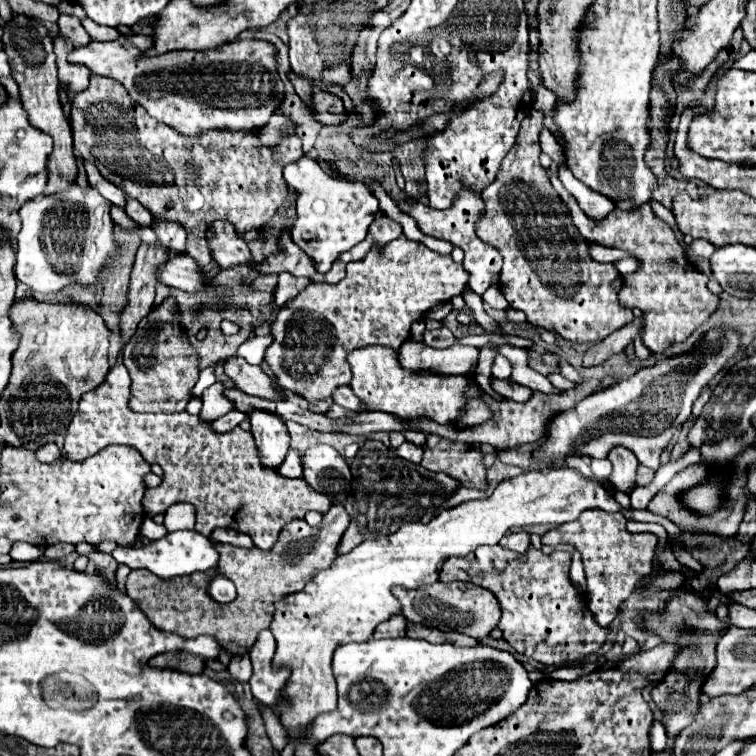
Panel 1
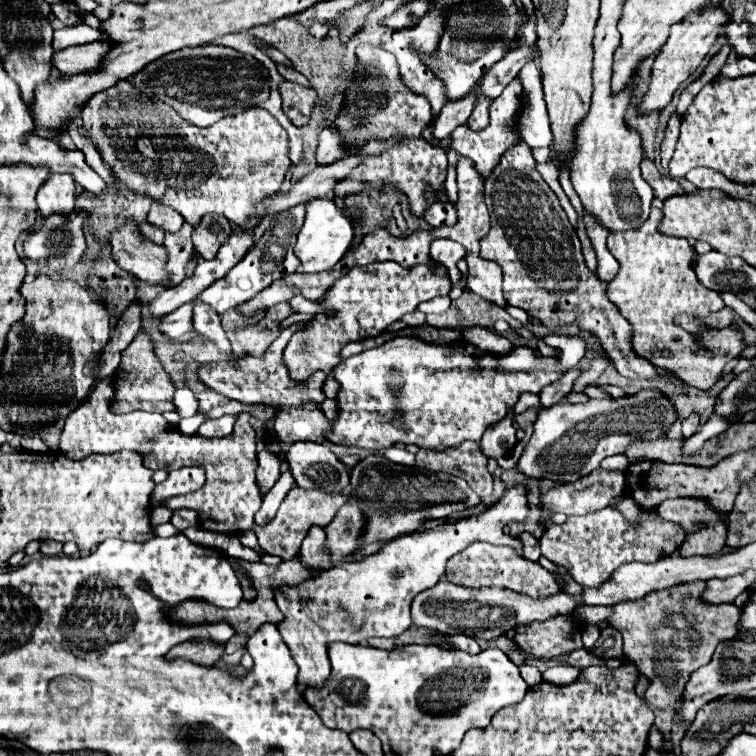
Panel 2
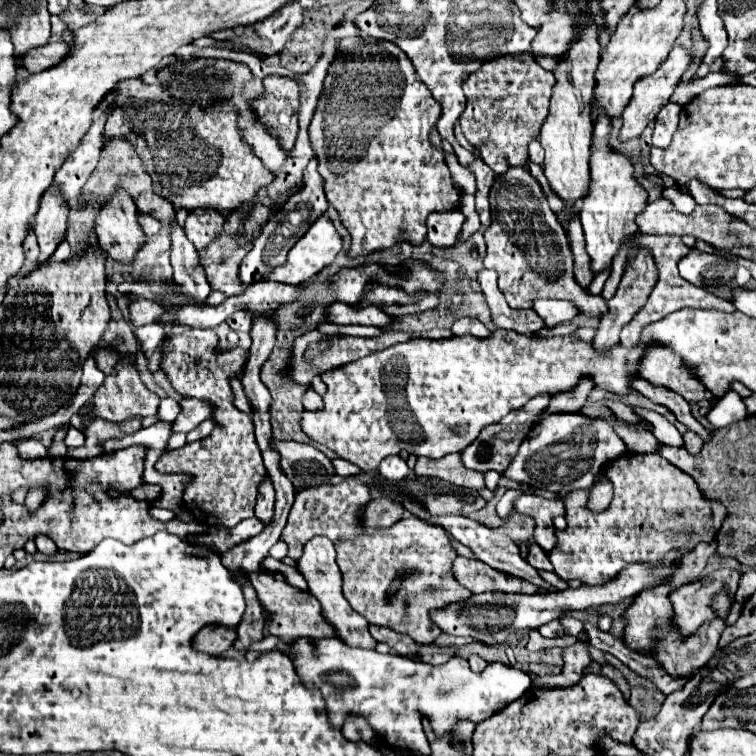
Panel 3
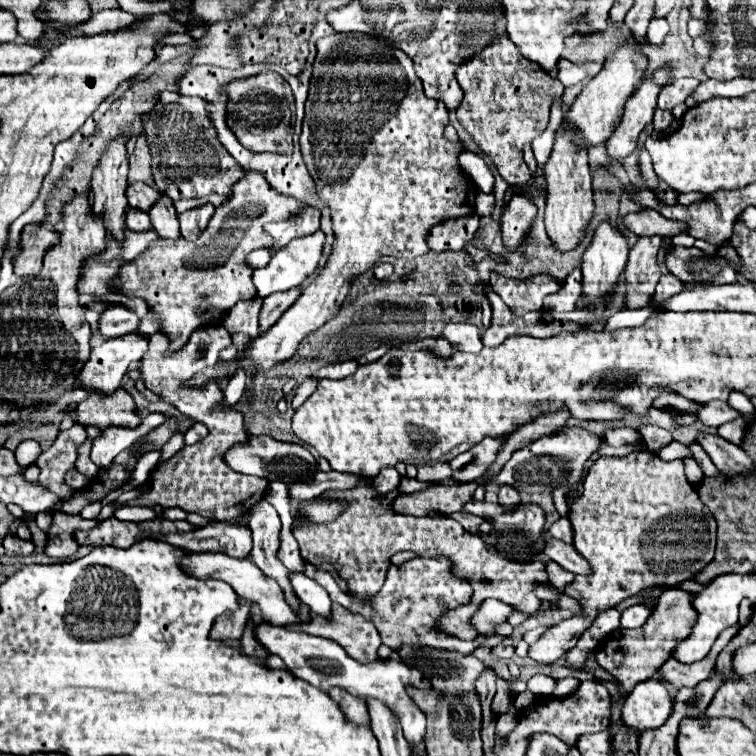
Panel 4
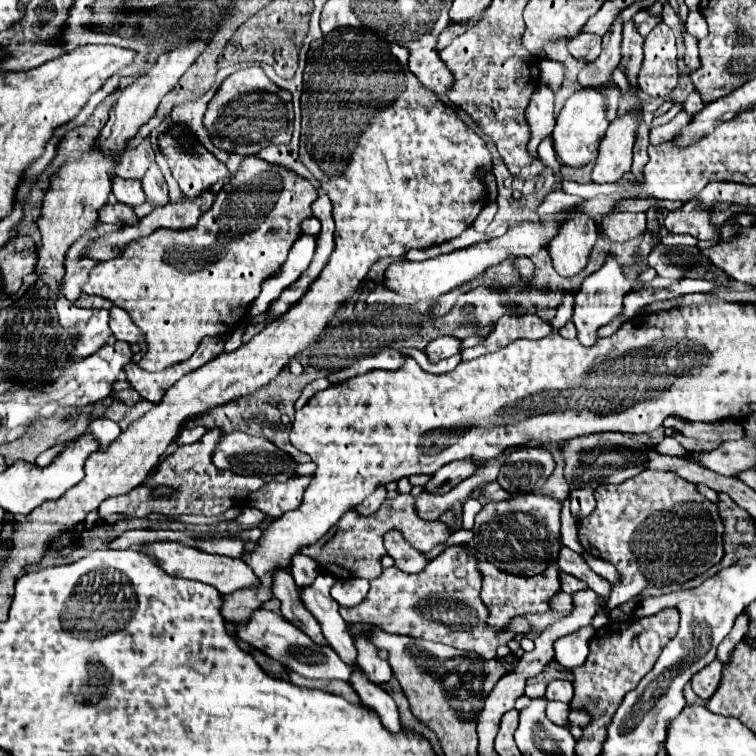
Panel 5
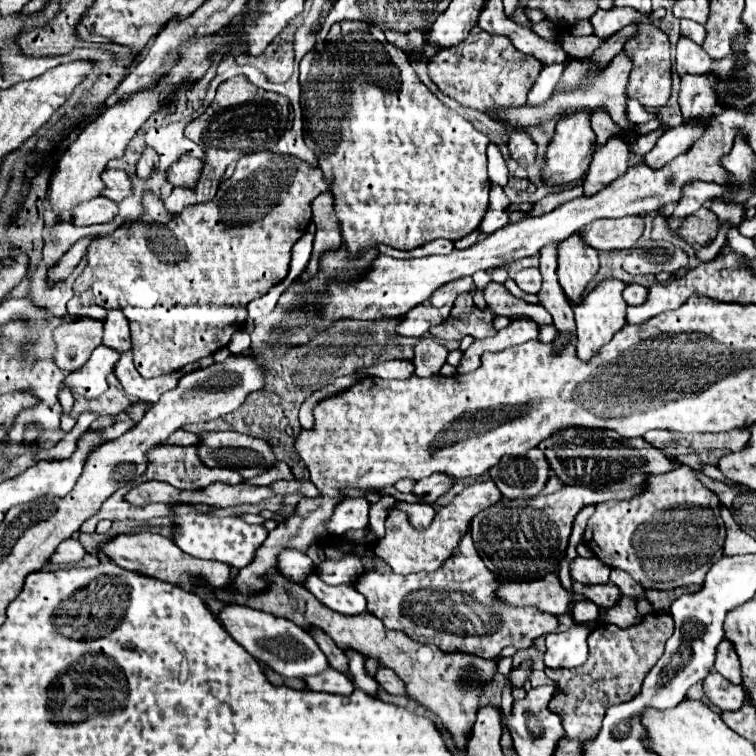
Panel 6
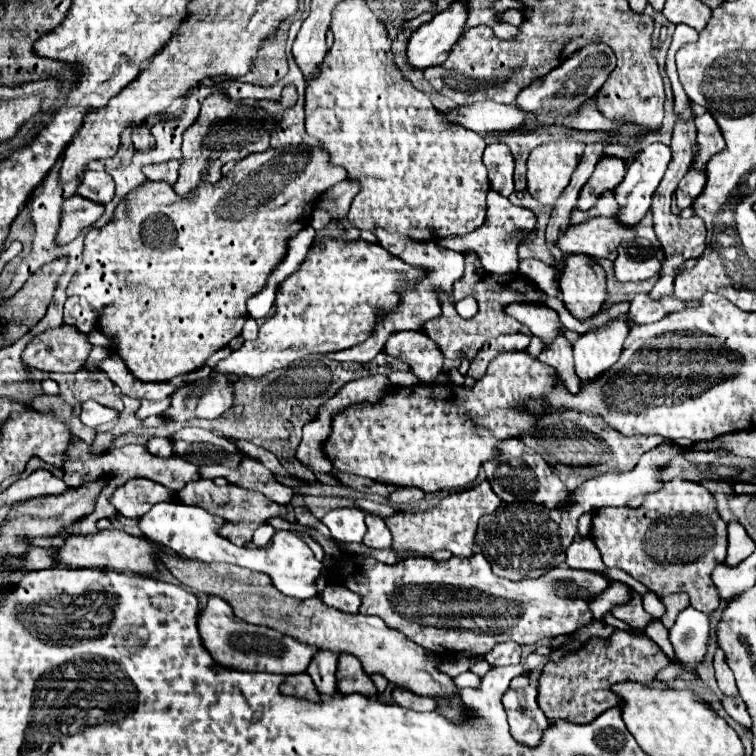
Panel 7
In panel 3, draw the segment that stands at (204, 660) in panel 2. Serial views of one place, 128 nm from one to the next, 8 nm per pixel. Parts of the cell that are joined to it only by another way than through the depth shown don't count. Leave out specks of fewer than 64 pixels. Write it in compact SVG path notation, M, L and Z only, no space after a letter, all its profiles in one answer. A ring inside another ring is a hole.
M206 626L194 636L192 648L202 654L222 656L230 650L234 640L236 640L236 630L228 630L220 626ZM269 635L264 637L261 641L252 643L246 650L246 652L266 652L268 650L275 649L278 643L279 638L276 638L276 636Z

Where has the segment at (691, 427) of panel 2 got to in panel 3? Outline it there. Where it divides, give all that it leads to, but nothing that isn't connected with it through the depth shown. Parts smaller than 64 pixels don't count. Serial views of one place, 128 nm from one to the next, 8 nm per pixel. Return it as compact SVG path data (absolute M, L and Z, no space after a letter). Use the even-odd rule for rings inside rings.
M687 430L683 435L684 446L690 454L699 454L702 450L703 440L694 432Z

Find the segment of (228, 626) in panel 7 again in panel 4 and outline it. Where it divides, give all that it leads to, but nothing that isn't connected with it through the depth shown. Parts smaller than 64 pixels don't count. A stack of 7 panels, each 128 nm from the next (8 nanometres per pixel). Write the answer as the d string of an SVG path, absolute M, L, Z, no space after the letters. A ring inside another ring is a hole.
M266 622L256 626L256 638L268 648L270 654L276 654L282 658L294 676L310 682L318 690L328 692L332 688L342 688L356 698L362 698L362 700L374 698L374 700L384 702L388 706L388 710L400 720L402 730L404 730L404 738L410 744L422 742L422 738L424 738L424 714L418 710L418 706L406 694L408 686L414 686L422 692L432 690L430 680L424 678L418 668L412 668L412 666L404 664L402 660L392 660L392 658L374 660L374 662L364 664L364 662L358 662L352 656L348 656L348 652L340 644L336 644L334 640L310 636L304 632L290 632L286 628L270 626Z

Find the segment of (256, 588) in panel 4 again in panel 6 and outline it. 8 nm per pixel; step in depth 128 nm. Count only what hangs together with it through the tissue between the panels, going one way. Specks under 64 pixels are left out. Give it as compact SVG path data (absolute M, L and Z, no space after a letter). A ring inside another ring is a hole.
M150 532L120 534L112 542L104 544L102 552L126 570L134 570L134 572L140 572L140 574L146 574L146 576L152 576L152 578L158 578L170 584L196 586L200 584L200 580L204 580L204 584L212 588L224 588L224 584L230 584L232 580L232 568L228 564L222 564L216 560L194 558L182 552L180 548L176 548L176 544L172 544L170 538L164 538L160 534L150 534Z

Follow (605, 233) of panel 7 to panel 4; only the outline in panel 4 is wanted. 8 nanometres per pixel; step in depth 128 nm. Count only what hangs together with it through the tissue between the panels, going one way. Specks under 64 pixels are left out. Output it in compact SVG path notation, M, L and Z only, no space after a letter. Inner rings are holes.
M644 208L636 214L628 214L624 222L626 222L626 228L636 236L662 236L664 238L664 236L676 236L680 232L686 232L688 228L684 222L668 220L652 208Z

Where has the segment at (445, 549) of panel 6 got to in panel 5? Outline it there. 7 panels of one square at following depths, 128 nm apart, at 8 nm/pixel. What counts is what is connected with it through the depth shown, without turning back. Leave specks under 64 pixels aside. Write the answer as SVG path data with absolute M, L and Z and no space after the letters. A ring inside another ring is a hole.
M490 482L490 484L486 484L486 486L484 486L484 492L486 492L486 496L488 496L490 500L494 500L494 502L502 502L502 500L512 498L512 494L510 494L508 490L504 490L498 482ZM388 532L384 536L384 546L388 548L388 554L394 558L396 566L404 572L420 572L428 564L428 558L414 550L400 532Z

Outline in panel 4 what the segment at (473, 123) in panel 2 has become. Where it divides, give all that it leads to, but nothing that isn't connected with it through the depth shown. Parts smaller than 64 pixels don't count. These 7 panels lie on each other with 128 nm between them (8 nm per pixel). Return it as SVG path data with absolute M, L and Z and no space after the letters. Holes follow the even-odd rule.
M498 38L486 50L476 52L474 58L470 58L464 66L458 68L456 80L460 82L460 86L464 90L464 100L456 110L460 124L480 146L482 154L486 158L490 158L490 162L496 166L498 174L512 186L522 186L524 182L530 180L530 170L522 158L522 148L524 148L524 144L532 142L536 136L540 136L548 128L552 102L560 100L562 92L564 92L562 82L552 78L538 64L524 60L524 56L520 56L520 52L516 54L516 44L512 44L508 38Z

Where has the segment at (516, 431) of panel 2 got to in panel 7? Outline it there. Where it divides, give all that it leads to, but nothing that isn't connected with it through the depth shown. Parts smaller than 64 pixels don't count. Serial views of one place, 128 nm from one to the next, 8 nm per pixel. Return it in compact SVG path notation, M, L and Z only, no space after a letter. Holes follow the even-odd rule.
M396 488L396 490L390 494L390 500L396 502L396 504L404 502L404 504L414 506L414 504L422 502L424 496L426 496L426 494L424 494L420 488Z

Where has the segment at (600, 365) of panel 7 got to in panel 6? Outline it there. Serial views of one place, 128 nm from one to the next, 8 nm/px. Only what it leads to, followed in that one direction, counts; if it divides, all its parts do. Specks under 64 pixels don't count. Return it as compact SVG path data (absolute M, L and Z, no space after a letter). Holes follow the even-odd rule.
M604 278L602 282L596 284L596 288L592 292L588 292L584 296L584 300L580 304L574 306L574 314L576 314L576 352L580 360L590 360L600 346L604 346L606 342L612 340L612 336L626 324L626 302L622 298L622 290L628 284L618 280L618 278Z

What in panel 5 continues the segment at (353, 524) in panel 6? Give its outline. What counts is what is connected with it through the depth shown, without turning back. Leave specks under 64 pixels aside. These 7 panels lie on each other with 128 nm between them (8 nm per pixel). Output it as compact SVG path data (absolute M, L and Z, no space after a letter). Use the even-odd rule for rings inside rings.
M380 484L380 486L376 486L376 490L362 502L362 504L358 504L356 506L356 510L360 512L360 514L364 514L364 516L368 516L368 514L374 514L380 506L382 506L382 502L384 502L384 498L386 498L386 494L388 494L388 490L386 490L386 486L384 484Z

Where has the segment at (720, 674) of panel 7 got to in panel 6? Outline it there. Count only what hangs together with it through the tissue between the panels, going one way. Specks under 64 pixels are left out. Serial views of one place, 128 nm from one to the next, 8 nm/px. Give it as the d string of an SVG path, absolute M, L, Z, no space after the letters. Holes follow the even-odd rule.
M726 638L717 647L714 668L732 684L742 684L742 670L740 670L738 654L734 650L734 644Z

